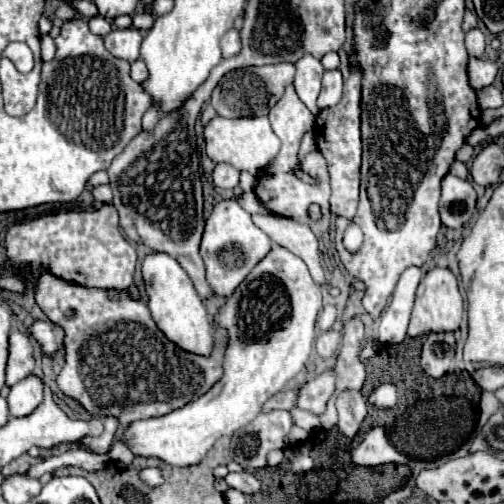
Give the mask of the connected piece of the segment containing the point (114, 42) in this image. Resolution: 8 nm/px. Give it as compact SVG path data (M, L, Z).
M126 28L126 30L112 30L110 34L104 36L106 50L122 60L134 62L140 56L140 44L142 44L142 34L136 28Z

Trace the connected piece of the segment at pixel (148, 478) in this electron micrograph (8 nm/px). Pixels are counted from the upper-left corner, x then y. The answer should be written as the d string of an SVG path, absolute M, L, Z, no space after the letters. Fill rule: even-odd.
M150 467L143 469L140 472L140 478L150 487L160 486L164 482L162 472L159 468Z

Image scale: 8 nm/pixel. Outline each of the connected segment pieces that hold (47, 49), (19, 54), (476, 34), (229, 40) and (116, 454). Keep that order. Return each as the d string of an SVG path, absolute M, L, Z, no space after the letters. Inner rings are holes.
M40 36L40 42L42 42L42 60L48 62L54 58L54 52L56 52L56 46L54 46L54 40L50 36Z
M12 42L8 44L8 48L2 52L2 58L8 58L14 62L14 66L20 70L20 72L28 72L32 70L34 66L34 60L32 60L32 50L22 44L22 42Z
M478 28L466 32L466 50L468 50L470 56L482 58L482 54L484 54L484 46L486 46L486 42L484 42L484 34L482 34Z
M232 28L222 36L222 56L230 58L236 56L238 52L240 52L240 32Z
M116 442L116 444L112 444L112 448L110 448L110 458L116 460L116 462L122 462L122 464L127 465L133 461L134 454L126 448L126 444Z

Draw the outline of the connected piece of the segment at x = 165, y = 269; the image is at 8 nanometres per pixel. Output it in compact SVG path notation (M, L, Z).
M152 252L142 262L142 278L148 294L148 308L156 326L164 332L168 340L180 346L186 352L208 356L214 346L212 338L212 322L204 308L202 298L194 290L194 284L186 270L166 252Z

